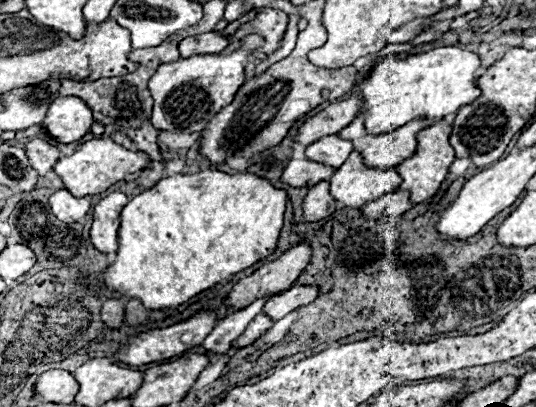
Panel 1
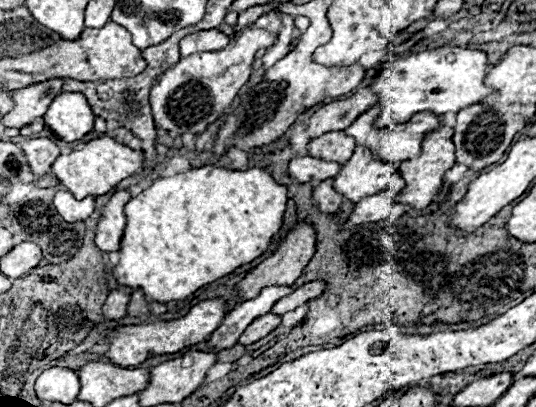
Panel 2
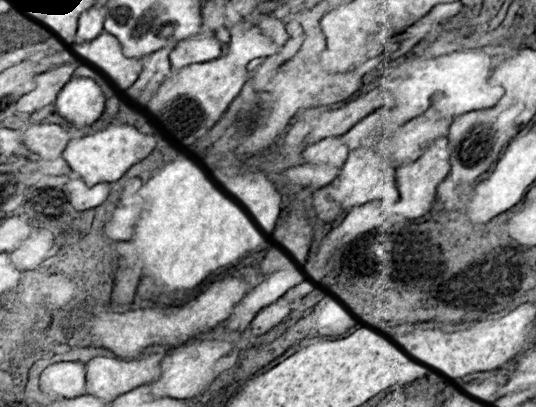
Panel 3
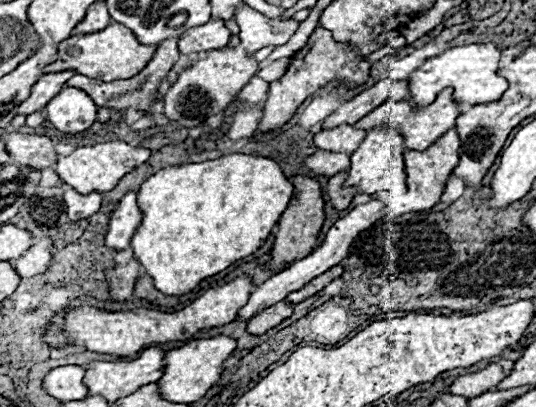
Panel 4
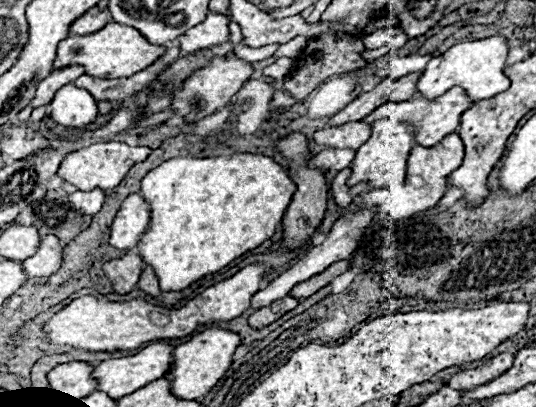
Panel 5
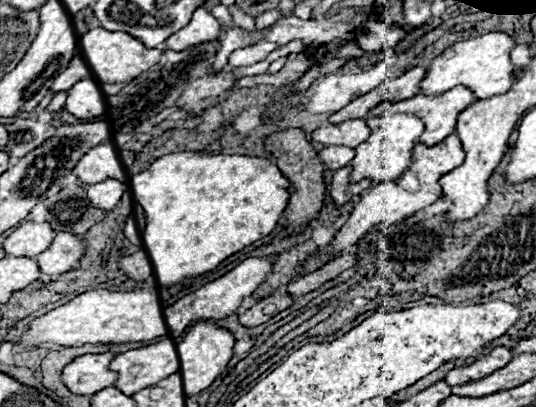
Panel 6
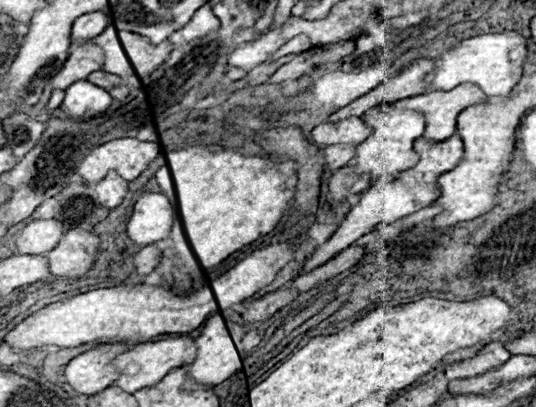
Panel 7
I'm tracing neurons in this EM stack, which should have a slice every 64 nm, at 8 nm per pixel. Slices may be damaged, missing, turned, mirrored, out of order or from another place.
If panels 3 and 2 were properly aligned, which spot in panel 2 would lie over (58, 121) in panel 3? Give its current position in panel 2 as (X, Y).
(49, 133)

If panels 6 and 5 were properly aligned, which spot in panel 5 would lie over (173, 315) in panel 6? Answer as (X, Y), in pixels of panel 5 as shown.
(184, 311)

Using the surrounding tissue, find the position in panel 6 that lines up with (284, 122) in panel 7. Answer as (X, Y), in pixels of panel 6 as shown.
(286, 121)

